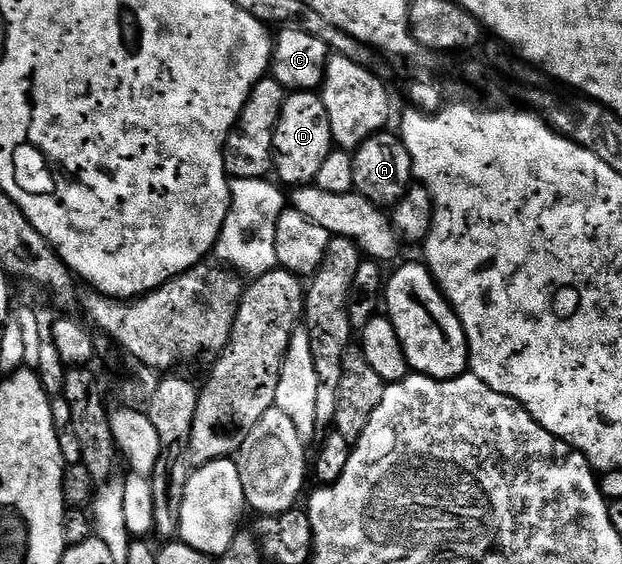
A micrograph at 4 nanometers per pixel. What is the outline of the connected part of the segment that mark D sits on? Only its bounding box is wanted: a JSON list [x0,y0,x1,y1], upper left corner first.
[274,92,333,187]

